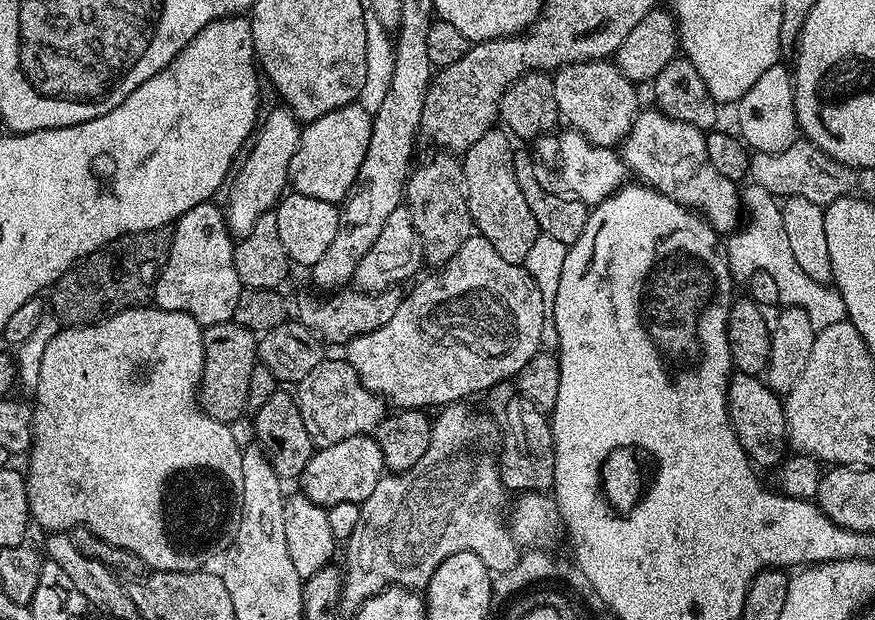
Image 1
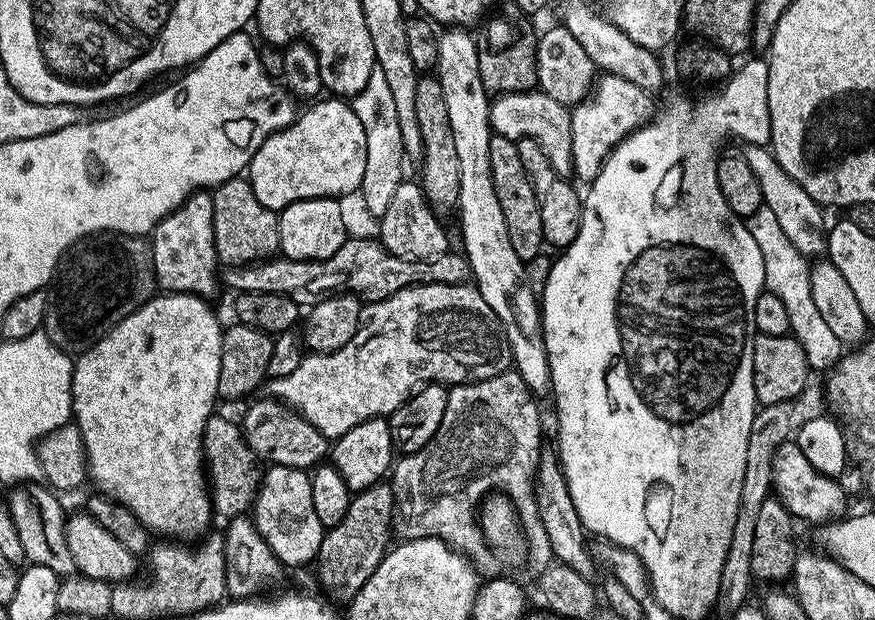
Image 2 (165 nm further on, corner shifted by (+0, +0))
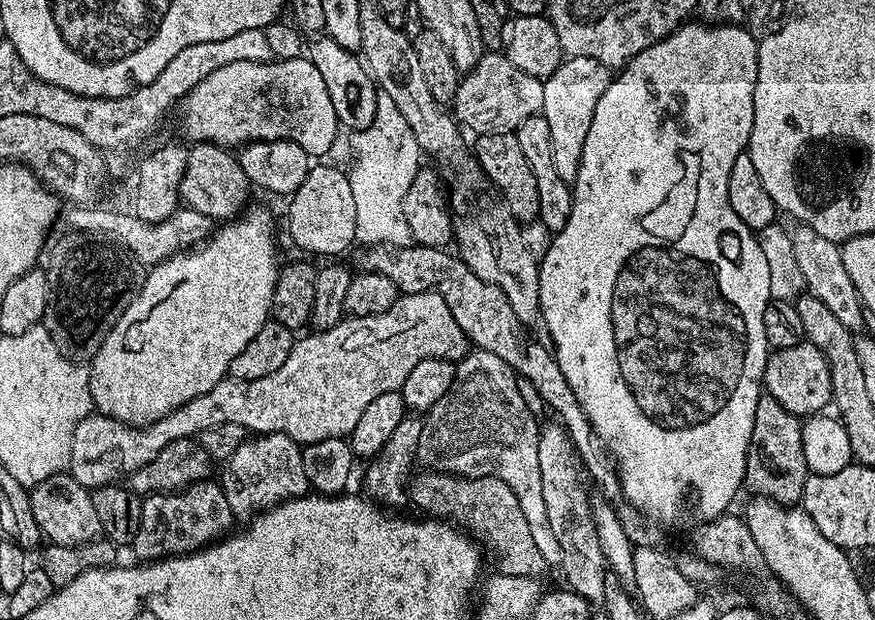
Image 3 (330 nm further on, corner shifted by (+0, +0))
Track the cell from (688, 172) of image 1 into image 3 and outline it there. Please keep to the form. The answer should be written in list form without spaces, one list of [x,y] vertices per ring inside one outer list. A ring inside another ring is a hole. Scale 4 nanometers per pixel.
[[[570,56],[560,64],[554,74],[543,81],[540,112],[550,126],[550,154],[562,182],[570,186],[575,185],[578,178],[582,150],[586,146],[586,136],[590,134],[590,124],[594,122],[596,103],[602,98],[602,94],[606,94],[612,78],[613,73],[602,66],[602,62],[594,58]]]

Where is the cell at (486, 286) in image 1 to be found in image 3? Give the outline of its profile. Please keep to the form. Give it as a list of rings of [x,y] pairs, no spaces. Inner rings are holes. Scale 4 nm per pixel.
[[[423,292],[422,294],[402,294],[382,314],[373,316],[354,316],[338,321],[325,332],[313,331],[312,336],[304,336],[295,341],[290,350],[290,358],[282,362],[274,374],[266,374],[266,378],[253,380],[219,380],[206,394],[198,394],[198,398],[190,398],[182,406],[170,410],[166,418],[158,418],[158,422],[147,424],[144,428],[136,428],[133,424],[124,424],[109,416],[91,414],[82,418],[74,429],[71,443],[70,460],[67,471],[83,488],[89,490],[101,488],[107,484],[123,481],[134,470],[140,470],[153,458],[158,458],[161,450],[166,450],[170,442],[191,440],[199,437],[200,432],[212,426],[227,423],[242,426],[249,433],[281,432],[294,438],[297,444],[313,444],[322,442],[322,438],[351,437],[354,426],[358,426],[358,418],[362,418],[366,406],[374,402],[382,394],[399,392],[410,375],[410,370],[418,366],[418,362],[427,360],[447,360],[455,357],[455,352],[466,344],[464,331],[450,314],[446,302],[438,294]]]

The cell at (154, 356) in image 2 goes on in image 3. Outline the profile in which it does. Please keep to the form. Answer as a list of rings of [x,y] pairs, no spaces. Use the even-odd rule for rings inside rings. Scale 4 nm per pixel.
[[[249,207],[229,221],[221,223],[217,227],[220,229],[213,234],[212,240],[210,236],[199,246],[176,253],[169,260],[155,265],[145,275],[144,285],[140,288],[139,294],[135,300],[130,302],[130,306],[126,306],[122,318],[118,318],[118,322],[112,327],[110,334],[106,334],[102,346],[90,361],[90,394],[93,396],[93,409],[99,415],[121,420],[124,424],[133,424],[136,428],[144,428],[147,424],[158,422],[158,418],[166,418],[166,414],[170,414],[170,410],[190,402],[190,398],[198,398],[198,394],[206,394],[206,390],[213,388],[219,380],[225,379],[228,376],[230,362],[234,362],[234,358],[238,358],[238,354],[242,354],[242,349],[250,343],[250,338],[254,338],[254,334],[258,334],[258,330],[262,330],[262,326],[272,314],[272,299],[274,298],[274,286],[278,271],[276,232],[272,229],[272,216],[266,209],[251,208]]]

